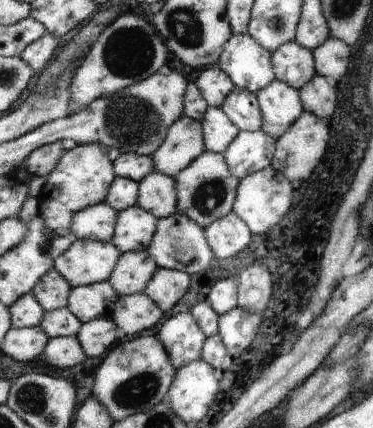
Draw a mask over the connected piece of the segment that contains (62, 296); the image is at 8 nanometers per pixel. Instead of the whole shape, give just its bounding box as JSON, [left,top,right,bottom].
[34,268,73,311]

